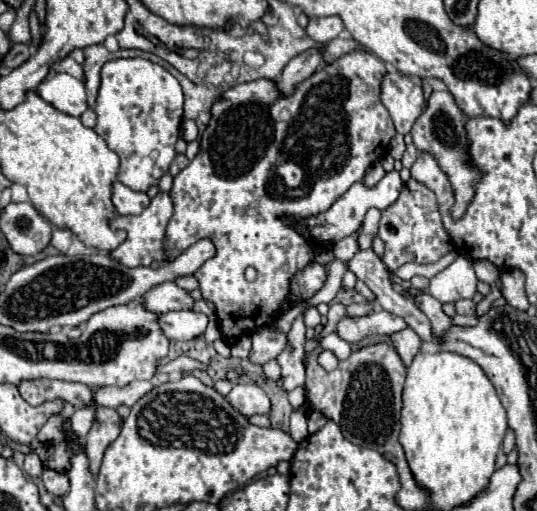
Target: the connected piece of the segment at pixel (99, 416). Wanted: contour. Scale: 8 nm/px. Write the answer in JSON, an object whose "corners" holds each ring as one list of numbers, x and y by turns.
{"corners":[[96,408,96,420,86,436,86,454,90,460,90,470,96,474,100,468,100,460,108,444,120,434,122,418,114,408]]}

